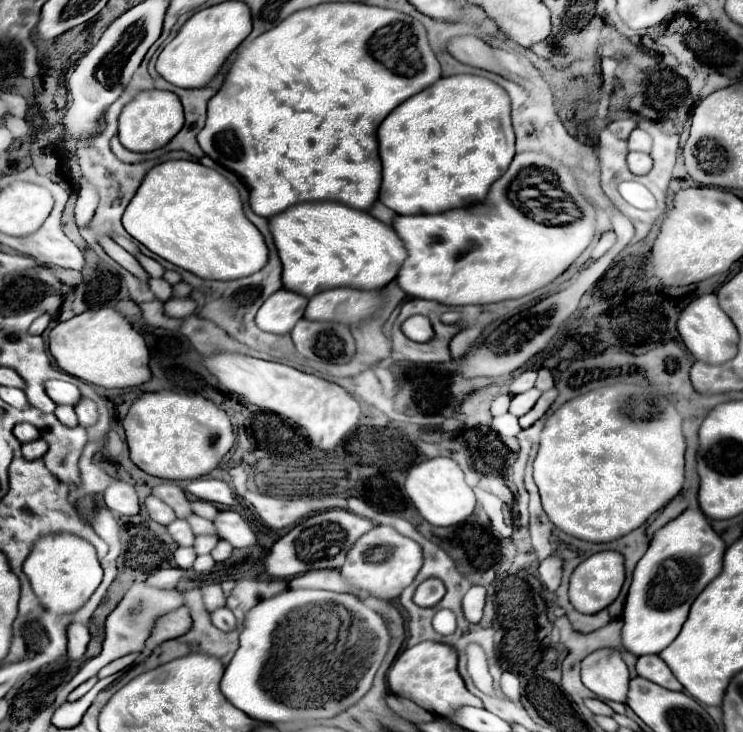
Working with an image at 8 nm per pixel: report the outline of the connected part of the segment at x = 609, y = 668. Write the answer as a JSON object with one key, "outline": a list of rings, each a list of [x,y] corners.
{"outline":[[[602,648],[582,660],[582,684],[600,700],[624,702],[628,682],[628,668],[618,650]]]}

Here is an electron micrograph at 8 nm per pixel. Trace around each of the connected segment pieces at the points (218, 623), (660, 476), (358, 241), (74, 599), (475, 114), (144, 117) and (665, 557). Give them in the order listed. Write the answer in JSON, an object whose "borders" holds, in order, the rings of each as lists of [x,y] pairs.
{"borders":[[[[218,608],[218,610],[214,610],[214,612],[210,614],[210,618],[212,618],[212,624],[214,624],[216,628],[220,628],[222,632],[230,632],[230,630],[236,628],[236,618],[234,618],[234,614],[232,614],[228,608]]],[[[606,386],[560,406],[546,420],[534,460],[534,480],[550,522],[562,532],[588,542],[610,542],[636,530],[654,512],[666,506],[684,484],[686,442],[682,436],[682,420],[674,406],[668,404],[660,408],[658,416],[646,422],[630,422],[630,418],[618,410],[614,394],[622,394],[618,396],[618,402],[628,396],[626,390],[620,390],[618,386]]],[[[304,202],[290,206],[290,210],[270,218],[270,232],[284,266],[284,288],[306,298],[340,286],[380,290],[396,278],[408,256],[402,238],[390,224],[338,202]]],[[[50,534],[40,538],[24,562],[32,590],[44,610],[54,614],[72,614],[80,610],[102,582],[102,568],[90,542],[74,534]]],[[[472,74],[440,78],[420,94],[402,102],[378,128],[382,158],[380,202],[398,214],[440,214],[484,202],[490,186],[514,158],[510,96],[492,80]]],[[[144,90],[138,92],[122,110],[118,124],[120,144],[132,152],[152,152],[166,146],[174,134],[184,126],[184,112],[180,98],[168,90]]],[[[684,510],[654,534],[634,578],[622,612],[622,644],[634,656],[660,654],[680,632],[696,596],[722,572],[724,540],[712,530],[702,512]]]]}

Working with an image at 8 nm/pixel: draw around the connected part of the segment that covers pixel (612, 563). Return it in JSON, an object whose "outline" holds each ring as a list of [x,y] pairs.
{"outline":[[[610,550],[592,554],[570,576],[570,588],[568,588],[570,604],[582,614],[596,614],[616,600],[622,584],[624,584],[624,558],[622,558],[622,554],[610,552]]]}

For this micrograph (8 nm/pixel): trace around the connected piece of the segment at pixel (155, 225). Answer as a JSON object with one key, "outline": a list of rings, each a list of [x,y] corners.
{"outline":[[[168,160],[154,166],[138,194],[130,200],[122,224],[126,232],[150,248],[154,254],[170,260],[172,264],[198,274],[200,278],[210,280],[236,280],[250,276],[266,266],[268,262],[268,246],[264,242],[262,232],[246,218],[242,210],[242,200],[238,190],[216,170],[202,166],[192,160]]]}

